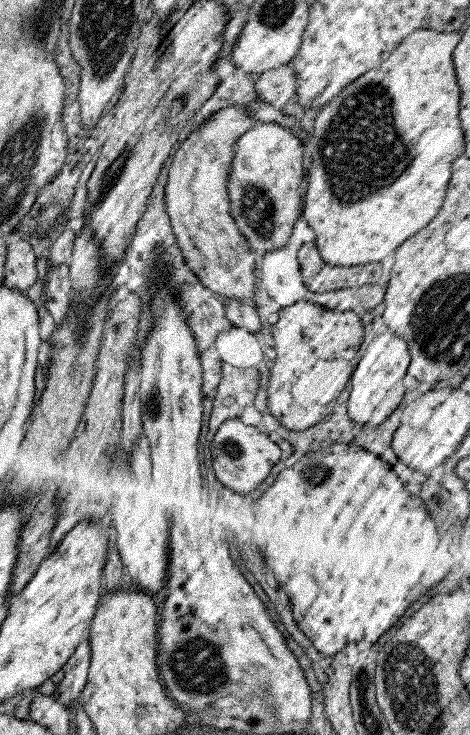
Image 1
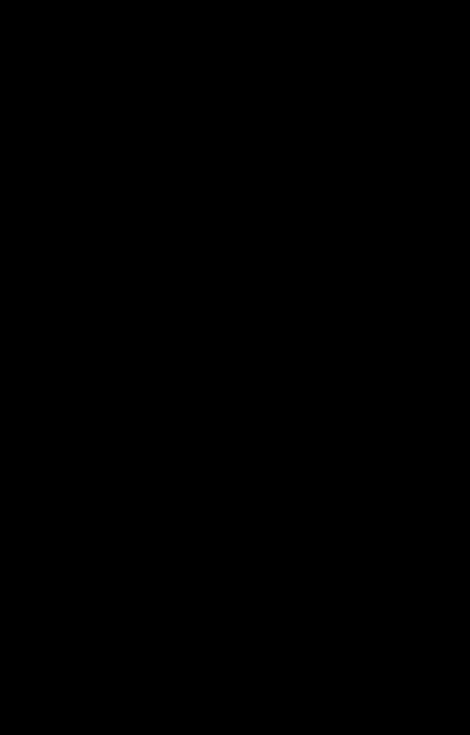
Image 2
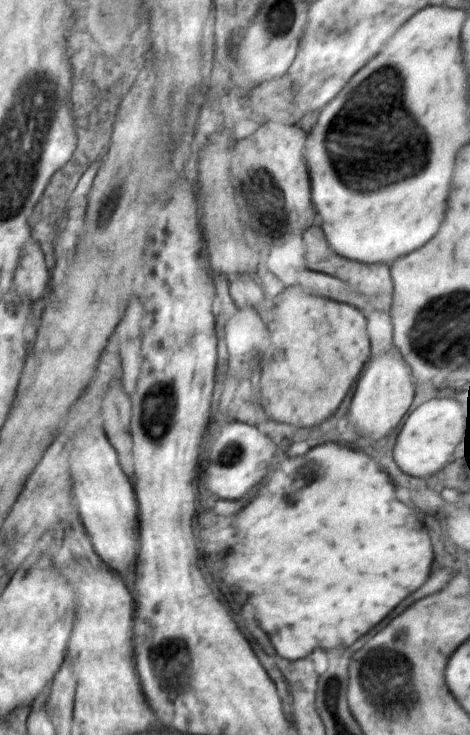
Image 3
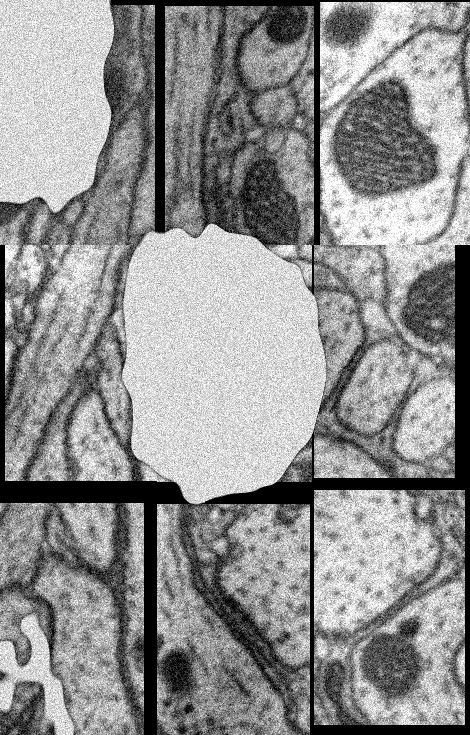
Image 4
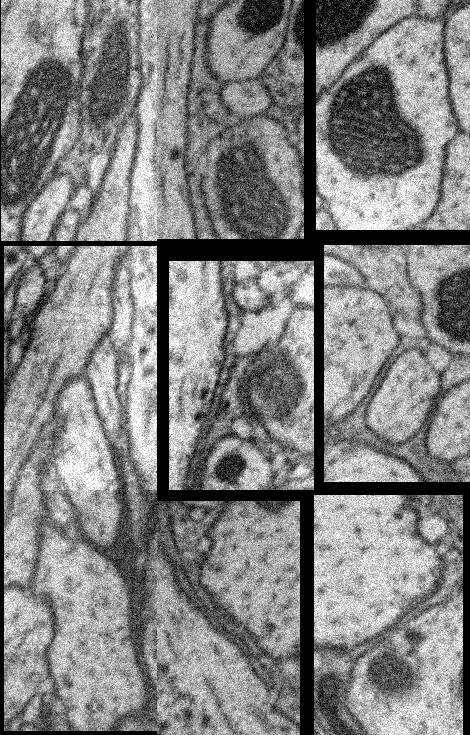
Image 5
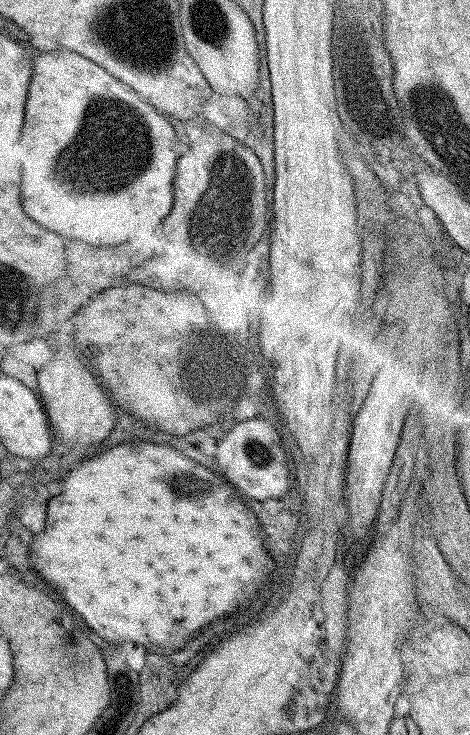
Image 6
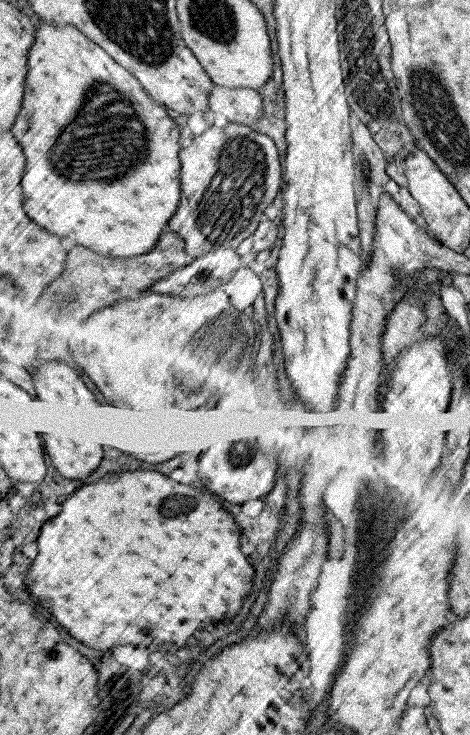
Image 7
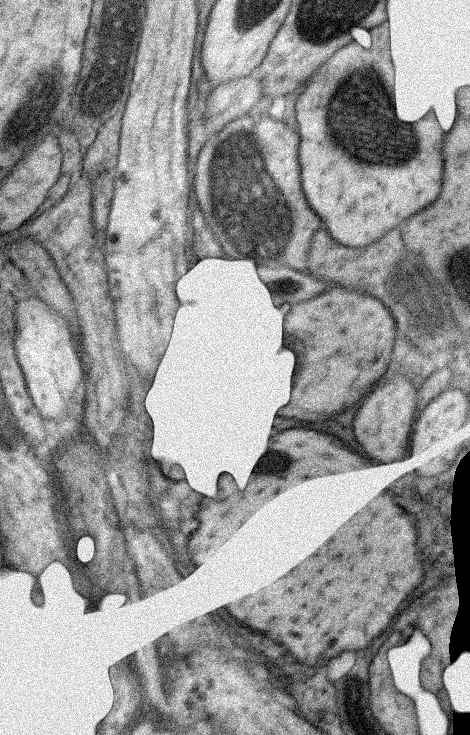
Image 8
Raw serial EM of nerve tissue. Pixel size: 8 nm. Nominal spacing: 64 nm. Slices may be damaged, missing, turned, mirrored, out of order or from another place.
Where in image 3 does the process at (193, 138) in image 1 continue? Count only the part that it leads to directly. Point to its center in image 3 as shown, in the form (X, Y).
(229, 251)

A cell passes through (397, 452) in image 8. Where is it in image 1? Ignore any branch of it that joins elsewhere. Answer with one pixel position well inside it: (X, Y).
(378, 386)

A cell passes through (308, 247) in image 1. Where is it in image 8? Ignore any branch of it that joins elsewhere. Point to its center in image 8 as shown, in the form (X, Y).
(388, 268)

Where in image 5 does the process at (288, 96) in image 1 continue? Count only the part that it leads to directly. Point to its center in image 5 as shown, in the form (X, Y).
(244, 100)

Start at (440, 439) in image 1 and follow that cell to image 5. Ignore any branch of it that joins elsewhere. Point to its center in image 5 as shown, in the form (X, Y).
(461, 421)

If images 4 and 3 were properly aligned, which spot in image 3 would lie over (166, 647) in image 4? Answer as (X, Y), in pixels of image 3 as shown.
(160, 635)

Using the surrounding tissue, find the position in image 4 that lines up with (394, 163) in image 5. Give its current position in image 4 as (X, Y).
(403, 180)

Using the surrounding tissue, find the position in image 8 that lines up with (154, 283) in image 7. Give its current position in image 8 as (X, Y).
(331, 280)

